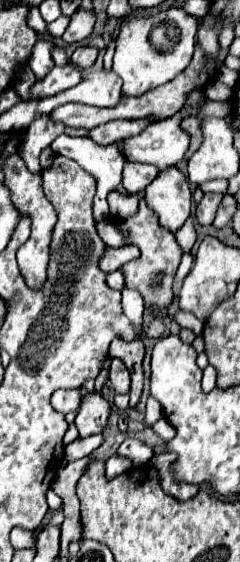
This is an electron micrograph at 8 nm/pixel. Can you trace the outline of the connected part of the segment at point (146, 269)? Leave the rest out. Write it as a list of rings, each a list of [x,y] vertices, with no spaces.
[[[141,200],[139,212],[133,218],[117,220],[117,222],[121,222],[121,230],[125,234],[129,234],[129,244],[139,246],[139,250],[141,250],[141,256],[137,260],[131,260],[121,266],[121,270],[125,274],[125,286],[131,290],[137,290],[143,296],[145,306],[149,306],[157,314],[165,314],[173,302],[173,278],[175,278],[177,266],[181,262],[181,254],[183,254],[177,244],[175,234],[171,230],[165,230],[163,226],[159,226],[155,214],[151,214],[151,210],[147,210],[145,200]]]

